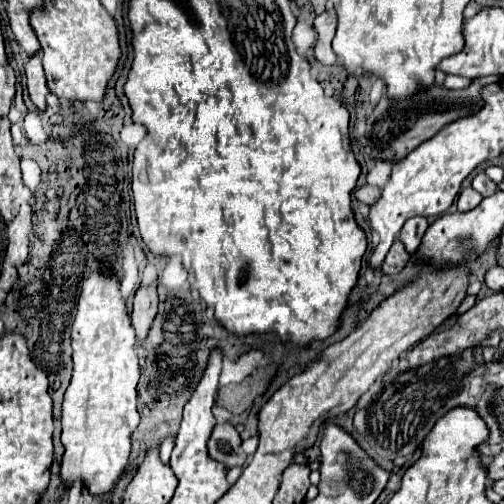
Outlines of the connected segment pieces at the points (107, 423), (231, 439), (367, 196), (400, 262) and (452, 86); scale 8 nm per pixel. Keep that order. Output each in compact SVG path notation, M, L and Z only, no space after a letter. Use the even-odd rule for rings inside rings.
M97 268L83 282L71 326L71 348L73 376L65 392L61 418L61 440L65 446L61 478L65 484L81 478L93 496L105 496L117 486L129 458L131 432L139 424L135 330L115 274Z
M217 424L211 432L207 450L213 460L223 462L229 468L241 466L247 460L247 454L241 448L241 436L233 424Z
M361 186L361 188L355 190L355 198L357 198L359 202L369 204L369 206L371 206L373 202L377 202L379 196L381 196L381 188L377 188L377 186Z
M395 240L395 244L391 246L391 250L389 250L389 254L387 254L381 270L383 270L385 274L397 274L397 272L401 272L401 270L405 268L405 264L409 262L409 258L411 258L411 256L409 256L409 252L405 250L403 242L401 242L401 240Z
M447 76L443 86L449 88L449 90L461 90L461 88L467 88L471 84L469 78L463 78L463 76Z

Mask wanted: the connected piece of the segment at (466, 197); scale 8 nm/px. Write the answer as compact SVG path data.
M467 186L467 188L463 188L461 192L459 192L459 200L457 200L457 210L471 210L471 208L475 208L479 202L483 200L483 196L479 194L479 192L475 192L471 186Z

